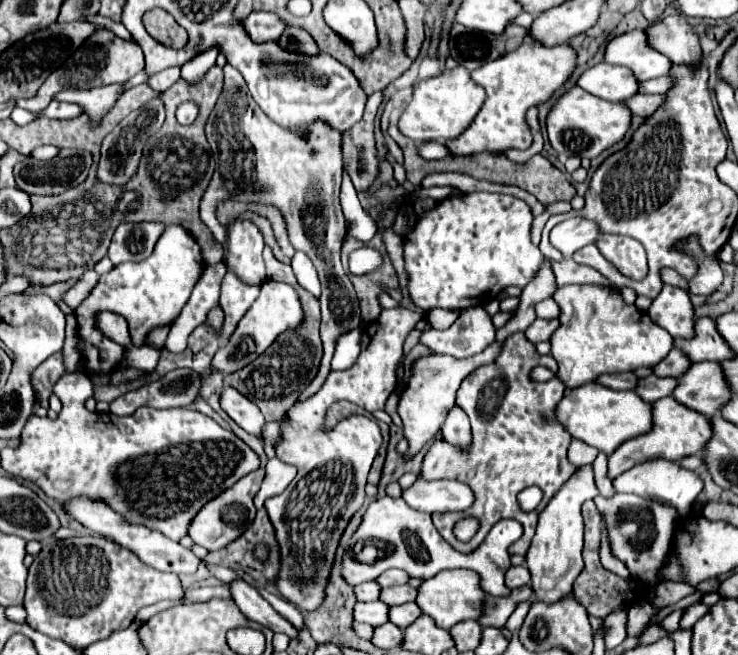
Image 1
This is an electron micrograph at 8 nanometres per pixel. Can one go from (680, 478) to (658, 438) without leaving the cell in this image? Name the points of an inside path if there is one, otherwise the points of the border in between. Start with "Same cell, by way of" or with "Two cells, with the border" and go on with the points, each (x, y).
Two cells, with the border (617, 477), (621, 473), (632, 469), (635, 465), (640, 465), (653, 459), (661, 458), (667, 459), (667, 461), (678, 462)

